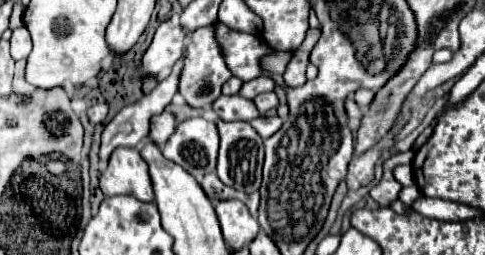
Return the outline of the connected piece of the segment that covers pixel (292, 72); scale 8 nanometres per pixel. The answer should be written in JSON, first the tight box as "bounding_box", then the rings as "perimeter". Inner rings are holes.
{"bounding_box":[283,29,319,87],"perimeter":[[[309,29],[309,35],[305,37],[305,43],[295,51],[293,59],[289,61],[283,77],[285,77],[285,83],[289,87],[299,87],[303,85],[307,79],[305,79],[305,67],[309,63],[309,53],[313,49],[313,45],[317,43],[319,39],[319,29]]]}

